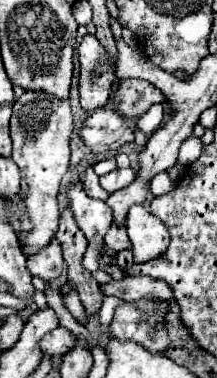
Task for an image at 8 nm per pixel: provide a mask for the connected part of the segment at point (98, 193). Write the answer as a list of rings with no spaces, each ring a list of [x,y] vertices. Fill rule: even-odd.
[[[88,166],[86,168],[86,172],[84,172],[84,180],[82,180],[82,188],[84,188],[84,192],[88,194],[88,196],[92,196],[92,198],[100,198],[100,200],[106,200],[110,194],[98,184],[98,176],[96,176],[96,172],[92,170],[92,166]]]

